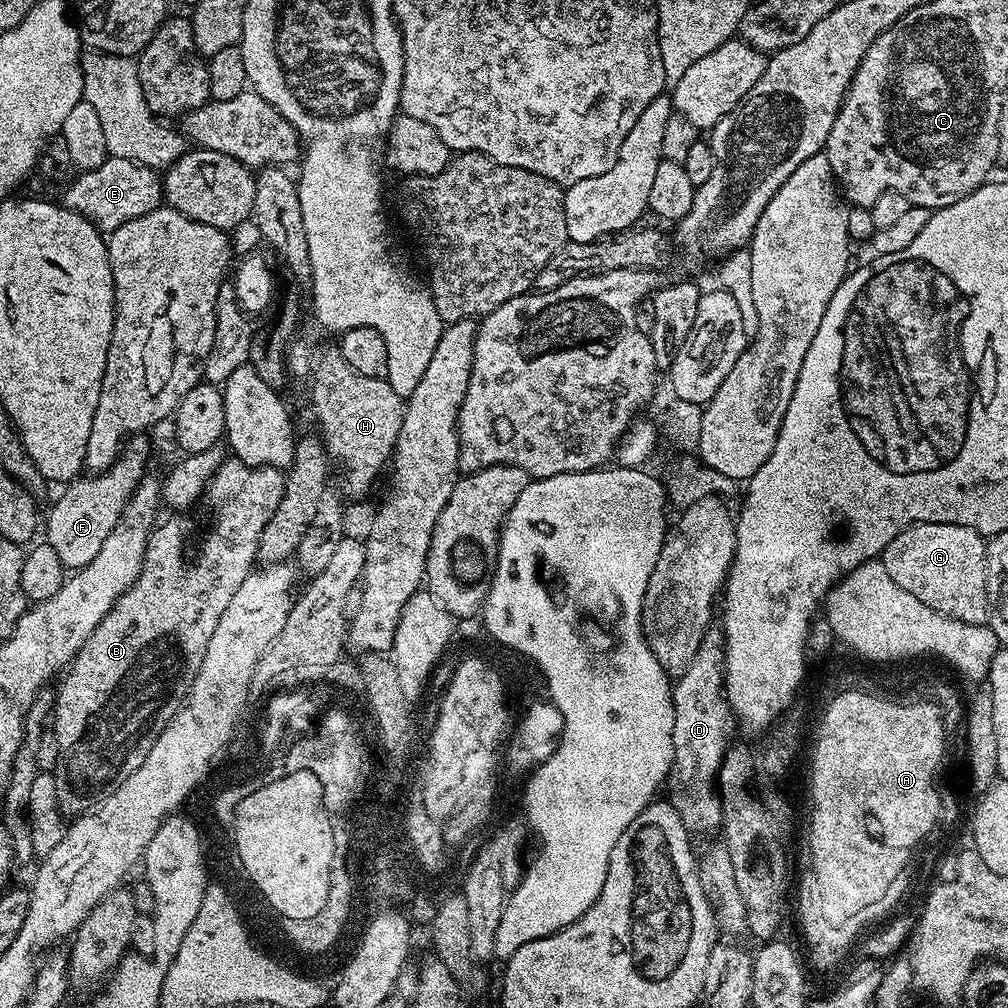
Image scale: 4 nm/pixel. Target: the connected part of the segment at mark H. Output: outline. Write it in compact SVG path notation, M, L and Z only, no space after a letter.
M339 347L328 348L320 357L315 357L310 381L312 380L312 412L320 423L319 435L324 442L324 449L328 452L329 461L340 467L344 475L345 497L364 496L372 488L372 483L380 476L380 471L385 471L386 465L391 461L393 452L396 451L398 434L402 430L402 418L404 417L405 397L397 394L389 386L387 379L366 378L366 374L358 374L342 358Z

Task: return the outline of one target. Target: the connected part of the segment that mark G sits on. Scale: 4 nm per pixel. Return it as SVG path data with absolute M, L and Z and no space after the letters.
M912 524L906 530L902 530L902 534L898 534L894 538L894 542L890 542L890 546L886 546L882 562L886 566L886 574L890 574L890 578L894 578L894 582L898 582L898 586L902 586L902 590L914 594L914 598L918 598L918 602L926 602L926 606L930 606L930 610L938 610L944 616L949 616L955 620L961 620L967 624L987 624L988 622L988 587L986 586L986 550L988 545L985 537L980 533L967 528L966 526L958 526L957 524Z

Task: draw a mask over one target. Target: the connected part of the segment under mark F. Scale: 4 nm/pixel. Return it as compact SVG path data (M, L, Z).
M144 434L129 436L120 449L119 456L105 472L84 474L71 481L65 487L68 489L53 502L48 516L46 512L46 542L54 546L65 569L86 567L90 562L94 562L98 550L102 550L102 542L106 542L110 530L114 530L114 526L122 518L134 490L149 471L148 451L151 450L152 444L148 438Z

